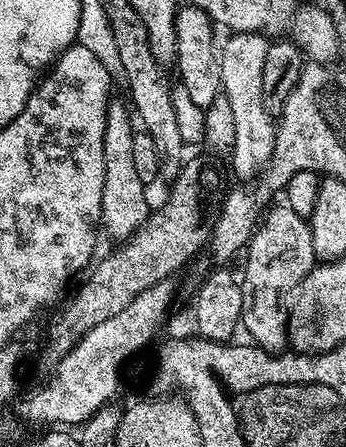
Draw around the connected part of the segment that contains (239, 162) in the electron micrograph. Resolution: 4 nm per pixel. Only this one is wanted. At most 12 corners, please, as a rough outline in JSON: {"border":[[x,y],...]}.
{"border":[[227,36],[222,93],[234,116],[234,169],[250,177],[274,154],[262,101],[267,38]]}

